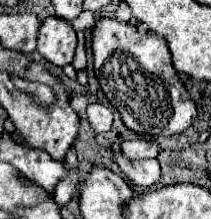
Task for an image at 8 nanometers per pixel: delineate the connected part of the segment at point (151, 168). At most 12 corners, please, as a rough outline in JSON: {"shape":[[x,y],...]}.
{"shape":[[120,142],[112,146],[114,162],[138,186],[160,180],[158,160],[128,160]]}

